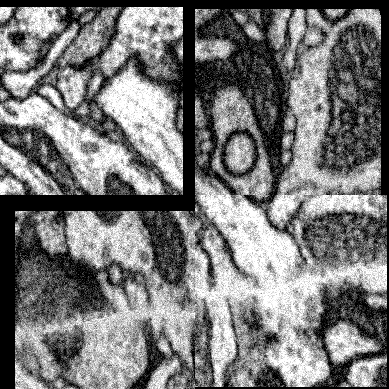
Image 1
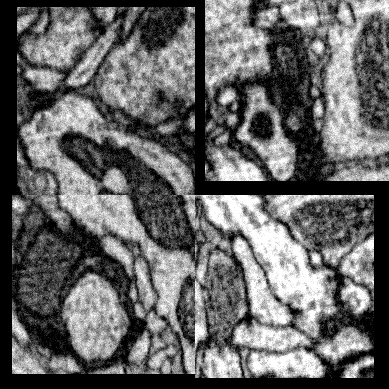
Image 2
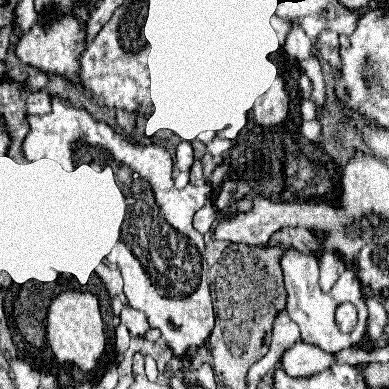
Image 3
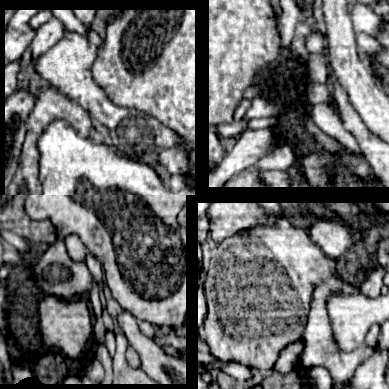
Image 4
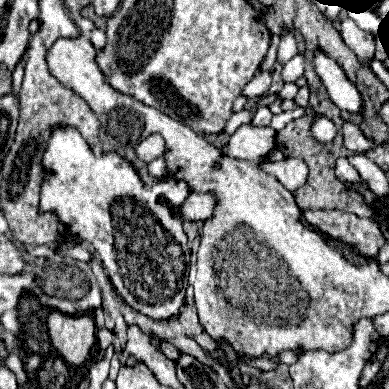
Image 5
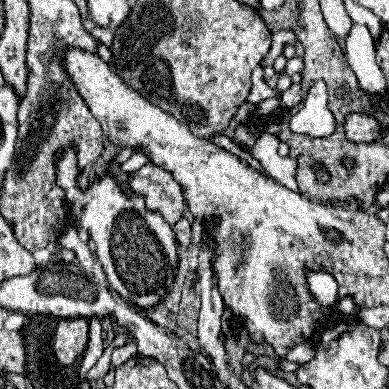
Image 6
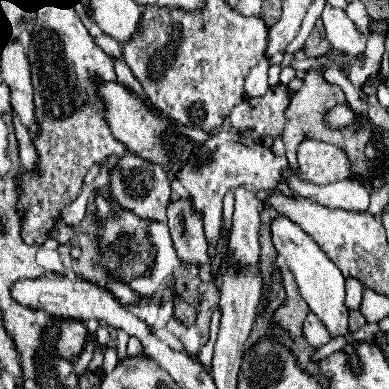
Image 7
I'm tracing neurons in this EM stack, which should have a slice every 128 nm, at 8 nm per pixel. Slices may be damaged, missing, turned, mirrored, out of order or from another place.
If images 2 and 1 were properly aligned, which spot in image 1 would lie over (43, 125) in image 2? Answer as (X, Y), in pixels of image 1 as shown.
(8, 125)

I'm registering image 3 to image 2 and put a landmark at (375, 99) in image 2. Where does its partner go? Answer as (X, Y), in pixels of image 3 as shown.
(365, 113)

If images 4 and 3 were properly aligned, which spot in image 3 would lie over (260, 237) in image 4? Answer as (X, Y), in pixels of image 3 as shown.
(257, 229)

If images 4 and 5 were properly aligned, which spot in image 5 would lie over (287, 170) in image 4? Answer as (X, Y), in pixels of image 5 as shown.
(273, 178)

